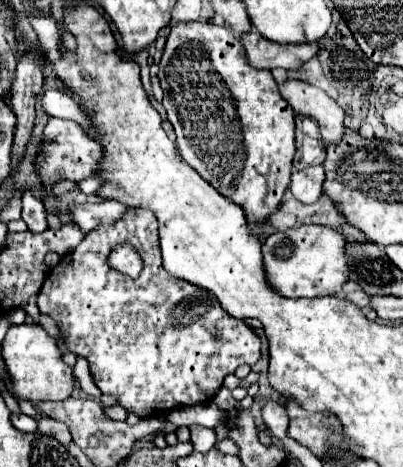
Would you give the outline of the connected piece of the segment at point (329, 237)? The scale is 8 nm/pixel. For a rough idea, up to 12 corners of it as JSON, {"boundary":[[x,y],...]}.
{"boundary":[[302,224],[266,238],[268,282],[288,298],[336,294],[346,236]]}

